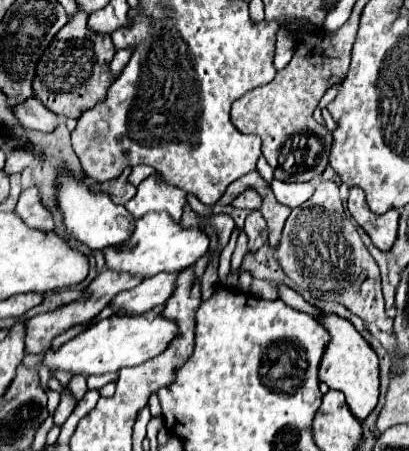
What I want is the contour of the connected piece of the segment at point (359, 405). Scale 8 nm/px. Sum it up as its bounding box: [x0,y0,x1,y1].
[320,315,380,421]

